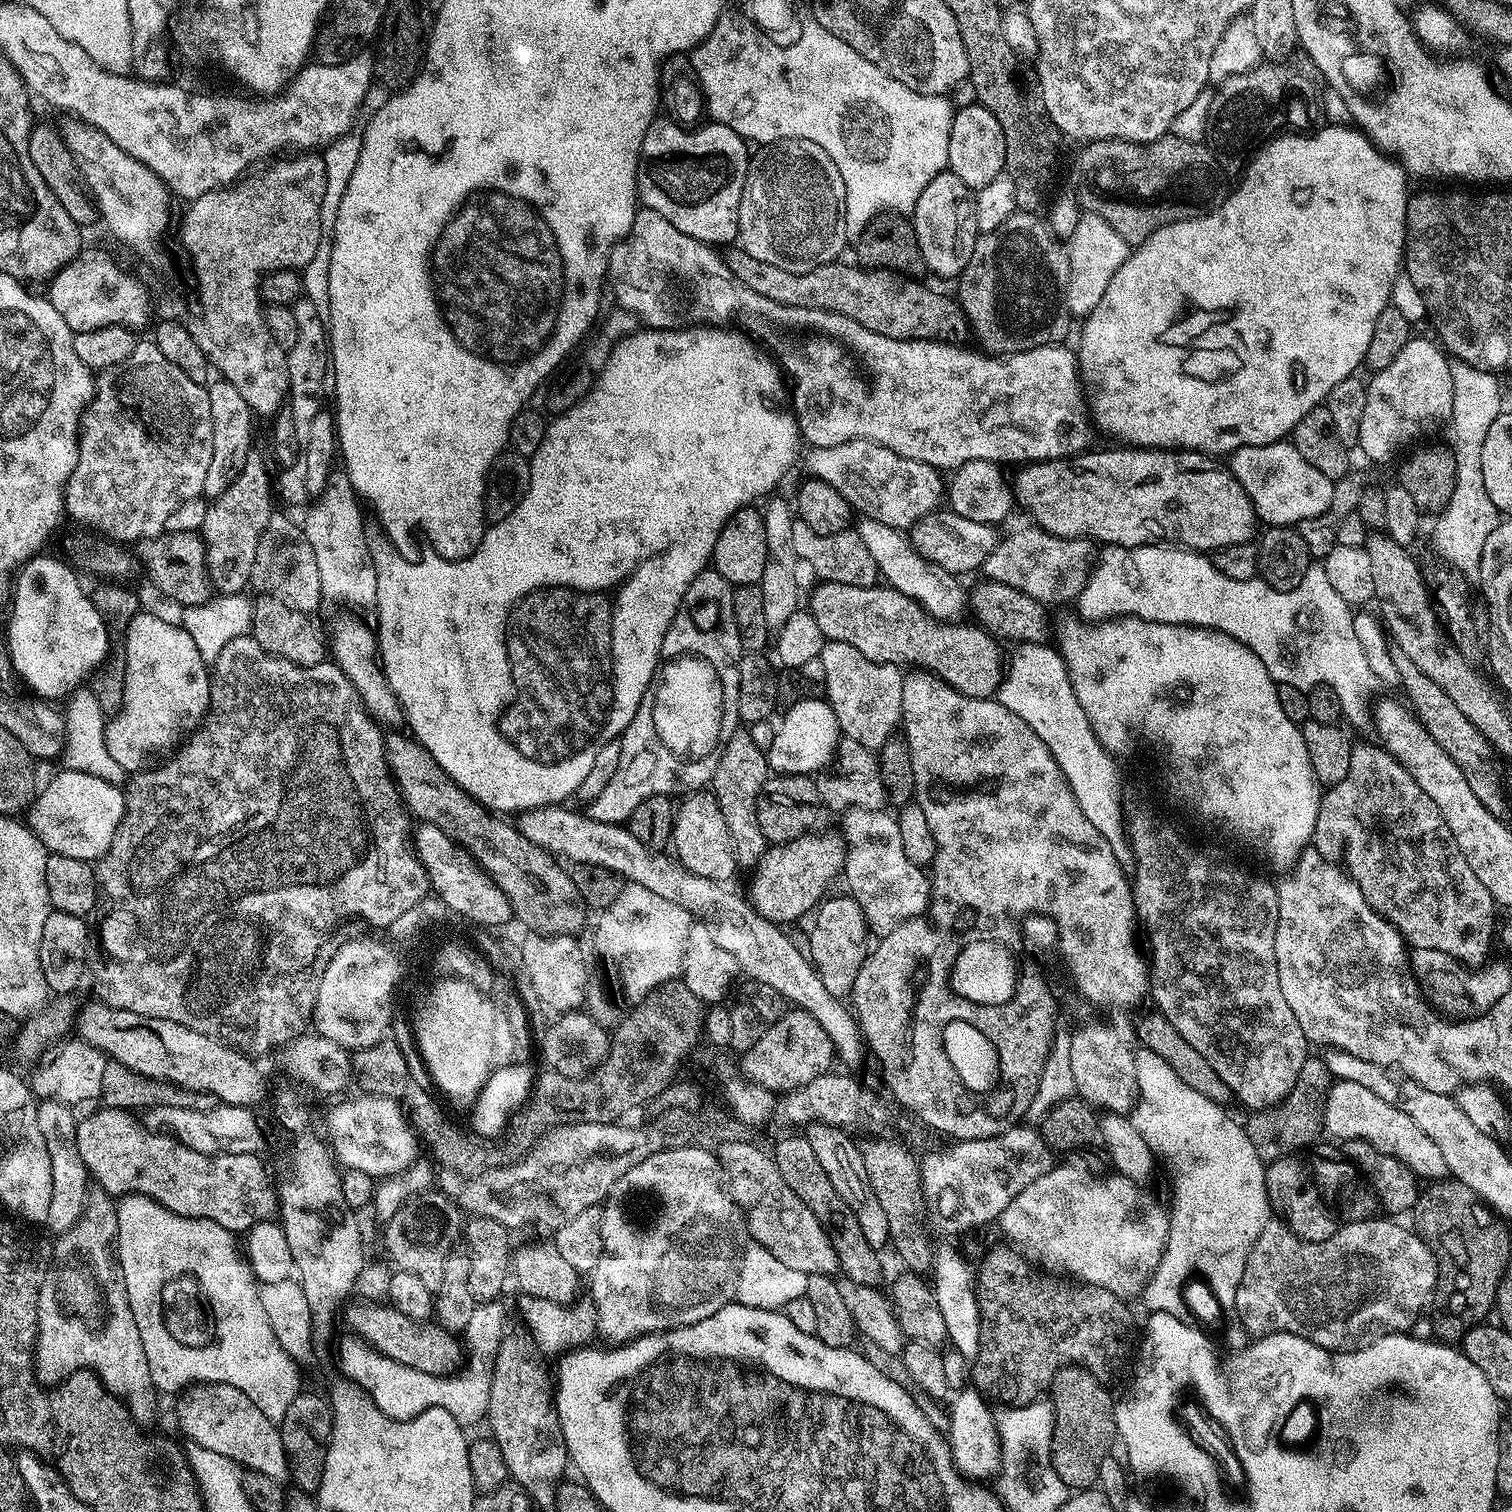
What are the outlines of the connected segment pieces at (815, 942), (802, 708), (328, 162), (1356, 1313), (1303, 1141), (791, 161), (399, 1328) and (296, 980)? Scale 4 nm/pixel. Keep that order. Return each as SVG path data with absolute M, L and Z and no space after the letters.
M850 894L844 896L829 895L815 909L816 921L812 924L812 933L808 936L806 952L813 966L816 967L818 978L822 978L822 986L830 990L830 994L841 998L852 995L852 987L858 978L858 970L862 970L864 959L870 951L870 933L868 923L862 914L862 906Z
M808 697L787 707L787 712L779 721L774 736L773 745L767 748L769 769L779 775L813 775L823 771L834 759L836 749L842 738L842 733L837 722L837 715L825 699L819 697Z
M349 130L344 136L339 136L331 144L323 149L324 169L326 170L326 190L322 194L322 238L318 242L318 251L314 258L310 258L308 265L302 269L302 292L308 297L310 302L314 302L314 307L318 310L318 316L322 321L327 321L330 314L330 254L332 253L332 231L336 228L336 211L342 202L342 194L346 194L346 186L350 182L350 177L354 175L354 166L358 166L358 154L362 150L362 135L359 131Z
M1270 1218L1266 1226L1262 1226L1262 1234L1258 1234L1257 1241L1252 1244L1248 1257L1246 1258L1245 1270L1242 1271L1242 1282L1238 1282L1238 1294L1236 1295L1236 1309L1238 1318L1245 1333L1249 1332L1249 1337L1259 1338L1269 1336L1275 1332L1285 1332L1286 1334L1298 1334L1318 1346L1322 1346L1331 1352L1353 1352L1359 1348L1370 1346L1370 1342L1377 1340L1379 1336L1394 1336L1407 1333L1421 1319L1424 1303L1433 1299L1436 1291L1436 1254L1428 1249L1428 1243L1417 1236L1411 1227L1403 1228L1400 1224L1395 1224L1395 1219L1378 1220L1379 1218L1369 1218L1364 1221L1354 1221L1352 1223L1341 1223L1326 1242L1306 1242L1300 1240L1293 1232L1285 1226L1278 1218Z
M1316 1054L1309 1055L1309 1058L1306 1062L1302 1062L1302 1070L1298 1070L1298 1082L1294 1082L1294 1090L1290 1090L1290 1094L1286 1094L1286 1098L1282 1098L1282 1102L1278 1102L1274 1105L1272 1108L1262 1108L1259 1109L1255 1113L1256 1116L1252 1120L1252 1128L1250 1124L1250 1131L1248 1132L1248 1137L1250 1138L1250 1143L1254 1145L1254 1150L1258 1153L1261 1160L1267 1162L1270 1160L1277 1160L1278 1158L1282 1158L1283 1156L1292 1156L1293 1154L1296 1154L1296 1151L1299 1150L1299 1148L1304 1148L1307 1146L1307 1144L1312 1144L1316 1140L1316 1135L1319 1134L1319 1132L1322 1132L1322 1125L1324 1123L1324 1104L1328 1100L1328 1092L1331 1090L1334 1083L1334 1077L1330 1074L1330 1070L1326 1066L1326 1062L1323 1058L1321 1058L1319 1055L1316 1057Z
M798 138L776 140L772 144L757 147L748 161L748 173L744 179L744 189L738 206L738 230L740 231L738 244L746 250L746 254L758 258L758 262L770 262L770 266L779 266L781 270L790 270L794 274L806 274L823 264L839 261L843 257L840 255L843 254L844 247L850 244L850 237L846 234L846 182L842 174L838 174L838 166L834 166L834 158L830 158L830 154L826 154L826 150L818 146L818 142L806 142Z
M376 1302L360 1307L364 1308L358 1309L352 1316L355 1335L367 1340L380 1352L386 1353L396 1362L402 1362L404 1366L435 1376L446 1376L459 1369L456 1368L460 1364L460 1344L456 1341L459 1339L447 1332L441 1324L428 1320L411 1320L396 1308L381 1306Z
M249 634L234 638L222 648L218 658L213 661L209 680L211 682L210 702L200 727L191 733L167 757L169 760L161 768L149 767L147 770L131 773L127 777L126 783L122 788L124 794L124 816L120 819L120 825L110 842L108 851L104 853L101 859L95 861L94 871L99 891L102 893L102 908L104 904L104 917L100 920L100 944L104 947L105 954L109 956L108 964L102 965L96 972L96 992L100 995L97 997L103 1003L109 1004L111 1008L130 1010L134 1014L142 1014L146 1018L162 1018L170 1022L178 1022L190 1030L198 1030L198 1034L212 1036L215 1040L219 1040L229 1046L239 1046L244 1050L252 1050L248 1048L273 1048L273 1050L279 1050L285 1044L296 1040L299 1036L305 1035L309 1031L312 1012L316 1009L320 979L326 970L326 966L330 966L330 958L334 958L334 954L338 954L338 950L343 944L359 937L361 934L367 933L369 931L367 928L371 924L376 928L388 930L400 915L406 915L407 912L413 911L417 907L415 904L424 895L429 895L428 872L410 843L410 832L408 836L406 825L364 824L364 816L376 816L379 814L380 804L401 803L402 796L390 771L385 733L380 733L382 731L381 725L373 717L369 716L364 705L361 704L360 696L354 690L350 678L346 678L346 674L336 665L335 661L325 660L322 663L315 663L314 666L309 668L303 668L298 666L297 663L282 659L280 655L268 652Z

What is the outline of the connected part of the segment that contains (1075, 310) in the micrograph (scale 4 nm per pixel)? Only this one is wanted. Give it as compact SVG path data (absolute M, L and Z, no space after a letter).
M1084 214L1072 236L1066 240L1066 251L1069 254L1070 280L1065 301L1073 317L1083 318L1098 306L1098 298L1102 298L1106 286L1110 286L1110 278L1114 278L1114 274L1118 274L1118 266L1126 262L1130 246L1122 234L1110 226L1110 222L1095 214Z

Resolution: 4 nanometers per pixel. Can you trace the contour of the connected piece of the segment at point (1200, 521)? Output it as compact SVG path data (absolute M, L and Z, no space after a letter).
M1119 446L1120 448L1108 448L1105 452L1085 451L1071 458L1062 460L1045 460L1043 462L1032 462L1014 476L1014 496L1024 508L1033 516L1035 523L1041 528L1047 529L1056 535L1069 538L1091 538L1104 546L1119 546L1121 548L1140 548L1144 544L1155 544L1167 542L1172 546L1183 546L1189 550L1211 550L1222 546L1234 546L1235 544L1247 544L1257 535L1256 524L1258 517L1256 508L1252 505L1252 499L1246 494L1246 490L1238 482L1231 470L1219 464L1219 459L1202 452L1190 452L1187 450L1169 450L1167 448L1138 448L1135 446Z

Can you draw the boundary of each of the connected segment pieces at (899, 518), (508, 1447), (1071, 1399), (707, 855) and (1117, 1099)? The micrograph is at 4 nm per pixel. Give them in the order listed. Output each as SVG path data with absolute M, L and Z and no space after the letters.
M851 440L842 442L838 446L821 448L809 447L807 452L803 457L804 464L808 467L807 475L834 486L834 490L838 490L838 494L842 494L842 498L846 498L846 502L852 505L861 517L877 520L891 528L908 530L928 513L937 511L941 507L946 484L945 481L940 481L941 473L937 469L929 464L894 454L894 450L876 444L872 440Z
M509 1331L505 1335L492 1371L486 1424L492 1427L491 1439L502 1450L515 1487L523 1490L537 1509L551 1509L556 1502L556 1487L565 1479L570 1461L554 1403L554 1380L548 1377L543 1359L530 1331Z
M1060 1368L1052 1379L1050 1403L1056 1410L1052 1465L1069 1490L1091 1489L1098 1481L1098 1466L1102 1466L1102 1458L1110 1455L1112 1443L1117 1443L1114 1396L1104 1388L1107 1388L1105 1381L1096 1378L1089 1368Z
M697 790L681 800L684 801L676 808L676 823L672 826L670 841L671 847L676 847L675 859L702 878L731 881L732 875L738 872L736 849L732 847L732 835L715 796L711 791Z
M1080 1026L1075 1035L1075 1043L1070 1046L1070 1067L1074 1070L1076 1096L1091 1104L1093 1109L1103 1110L1108 1114L1128 1114L1136 1107L1138 1074L1136 1073L1136 1052L1128 1049L1128 1044L1115 1032L1115 1027L1085 1028Z

